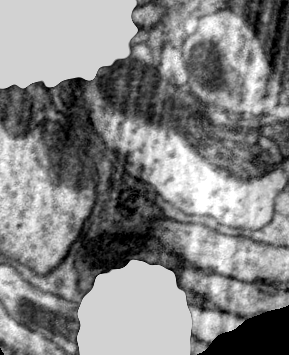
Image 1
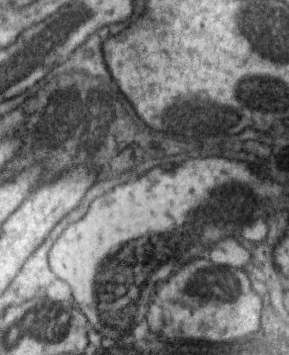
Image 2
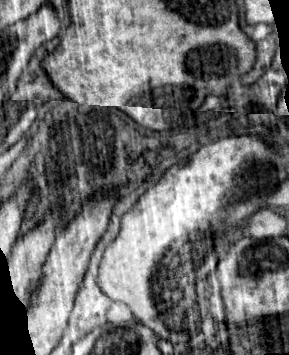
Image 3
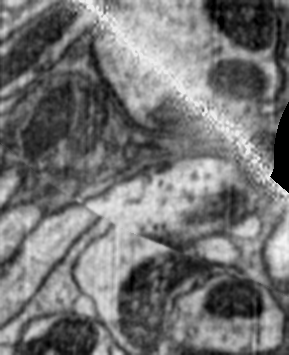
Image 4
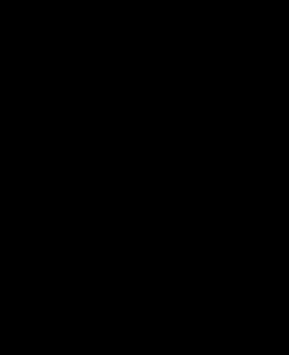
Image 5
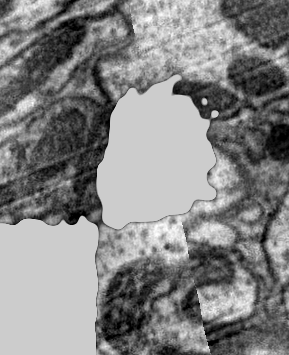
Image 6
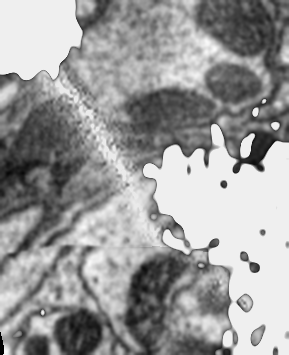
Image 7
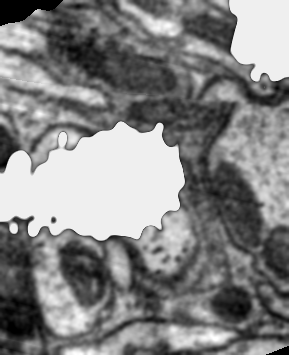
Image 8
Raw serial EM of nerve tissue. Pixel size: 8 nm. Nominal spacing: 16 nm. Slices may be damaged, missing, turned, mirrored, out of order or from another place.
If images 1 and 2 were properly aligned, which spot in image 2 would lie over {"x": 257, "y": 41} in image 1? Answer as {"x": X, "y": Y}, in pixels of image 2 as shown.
{"x": 214, "y": 340}

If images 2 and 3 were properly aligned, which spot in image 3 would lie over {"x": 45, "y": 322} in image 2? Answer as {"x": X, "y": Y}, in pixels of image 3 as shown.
{"x": 114, "y": 347}

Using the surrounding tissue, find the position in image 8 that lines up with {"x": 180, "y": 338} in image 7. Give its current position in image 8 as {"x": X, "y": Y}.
{"x": 26, "y": 242}

